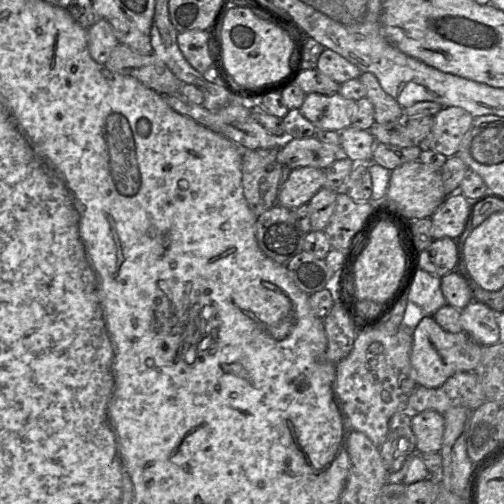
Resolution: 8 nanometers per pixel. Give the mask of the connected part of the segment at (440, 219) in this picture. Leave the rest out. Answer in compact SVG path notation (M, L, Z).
M459 191L447 196L430 217L434 240L457 239L465 229L465 218L470 201Z

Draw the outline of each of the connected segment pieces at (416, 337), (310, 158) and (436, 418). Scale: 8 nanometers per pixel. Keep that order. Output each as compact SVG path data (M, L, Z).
M424 316L411 330L411 335L410 361L418 386L438 388L455 373L474 372L480 363L483 346L464 331L451 333L444 330L433 316Z
M315 136L304 139L286 139L285 144L279 148L277 160L286 165L291 170L299 167L315 167L326 169L340 156L340 146L335 147L330 144L324 144Z
M435 410L412 414L411 425L418 453L434 453L441 450L445 429L442 414Z

